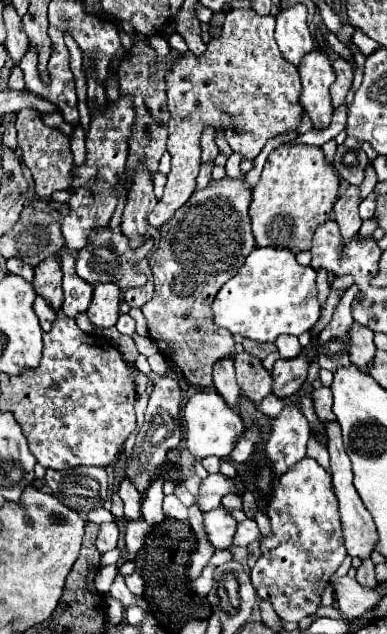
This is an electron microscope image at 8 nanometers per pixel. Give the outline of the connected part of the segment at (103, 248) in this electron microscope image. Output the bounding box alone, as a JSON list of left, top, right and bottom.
[76,227,154,289]

